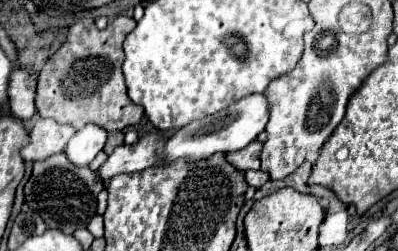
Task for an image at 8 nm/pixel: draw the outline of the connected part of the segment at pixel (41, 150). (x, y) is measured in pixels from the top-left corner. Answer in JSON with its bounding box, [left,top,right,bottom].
[22,119,76,161]

